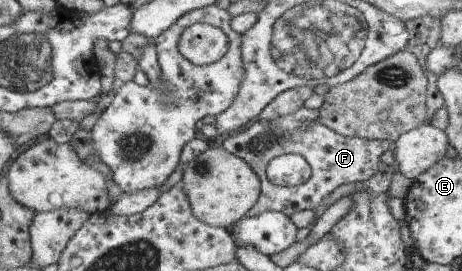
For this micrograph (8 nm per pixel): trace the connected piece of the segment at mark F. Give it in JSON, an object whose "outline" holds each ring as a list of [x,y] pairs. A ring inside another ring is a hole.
{"outline":[[[302,106],[293,114],[280,116],[272,119],[272,121],[257,119],[248,129],[242,128],[242,131],[230,135],[228,139],[223,141],[222,146],[227,152],[237,155],[240,159],[246,161],[259,177],[261,183],[260,197],[254,204],[254,207],[245,215],[246,218],[251,218],[267,211],[282,212],[287,216],[291,216],[302,210],[315,211],[316,207],[318,207],[334,189],[338,189],[343,183],[344,185],[348,185],[348,183],[356,183],[357,181],[370,179],[370,177],[378,171],[378,167],[380,167],[380,155],[390,147],[390,142],[388,140],[369,140],[366,138],[340,135],[330,128],[327,128],[326,125],[319,121],[319,109],[311,109]],[[284,154],[300,154],[304,157],[311,167],[311,174],[308,181],[305,181],[302,185],[294,185],[294,187],[288,188],[286,186],[277,186],[268,179],[268,164],[274,158],[283,156]]]}

